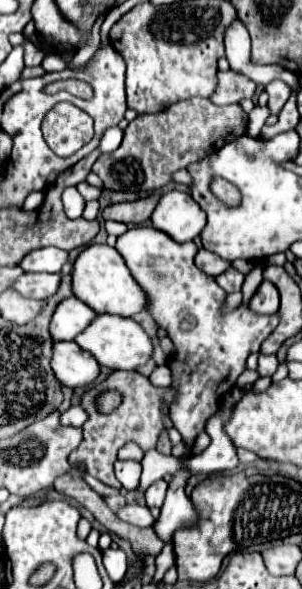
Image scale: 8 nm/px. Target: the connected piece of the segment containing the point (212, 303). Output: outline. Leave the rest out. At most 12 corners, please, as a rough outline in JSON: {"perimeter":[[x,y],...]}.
{"perimeter":[[195,242],[115,248],[175,344],[171,420],[193,444],[279,316],[221,314]]}

